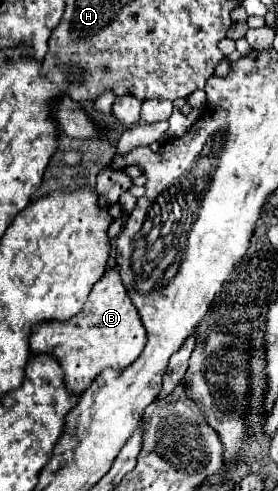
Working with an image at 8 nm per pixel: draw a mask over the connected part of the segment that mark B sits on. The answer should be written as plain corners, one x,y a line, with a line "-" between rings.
116,269
106,271
106,275
94,285
84,311
66,321
40,323
30,335
32,355
56,357
64,371
64,383
72,395
84,393
104,369
122,371
130,367
142,353
144,345
146,331
134,311
134,305
130,303
130,297
126,295
126,289
122,287

